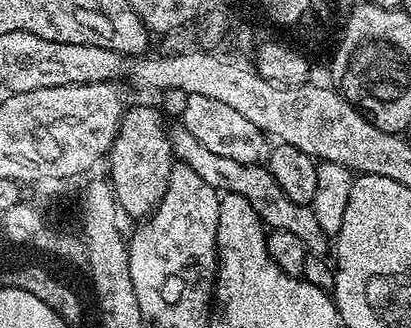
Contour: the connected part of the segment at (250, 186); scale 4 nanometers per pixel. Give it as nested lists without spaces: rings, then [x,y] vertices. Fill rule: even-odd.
[[[174,122],[168,128],[170,134],[170,154],[177,163],[188,166],[208,182],[208,186],[218,189],[219,193],[240,194],[240,198],[248,198],[252,210],[262,220],[267,229],[279,232],[288,230],[304,242],[307,253],[314,256],[325,257],[328,252],[328,237],[324,230],[320,230],[320,222],[316,222],[316,214],[309,204],[292,202],[272,178],[269,167],[261,163],[244,164],[236,162],[233,158],[224,158],[224,154],[216,154],[208,150],[208,146],[195,138],[180,122]],[[327,243],[327,244],[326,244]]]

